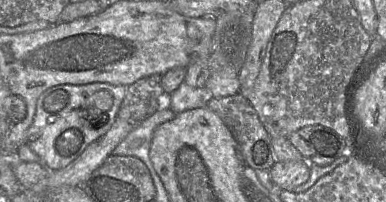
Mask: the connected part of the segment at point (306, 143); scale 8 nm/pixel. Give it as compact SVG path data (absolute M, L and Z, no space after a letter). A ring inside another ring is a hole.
M321 125L303 127L289 136L290 142L311 165L326 166L339 158L346 139Z

